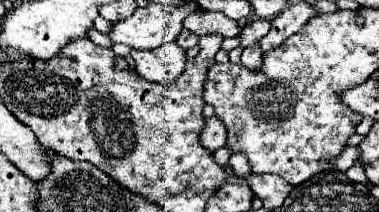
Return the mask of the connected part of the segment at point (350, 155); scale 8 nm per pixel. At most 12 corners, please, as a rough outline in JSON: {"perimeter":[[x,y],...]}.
{"perimeter":[[346,146],[330,164],[338,172],[346,172],[356,164],[358,148]]}

